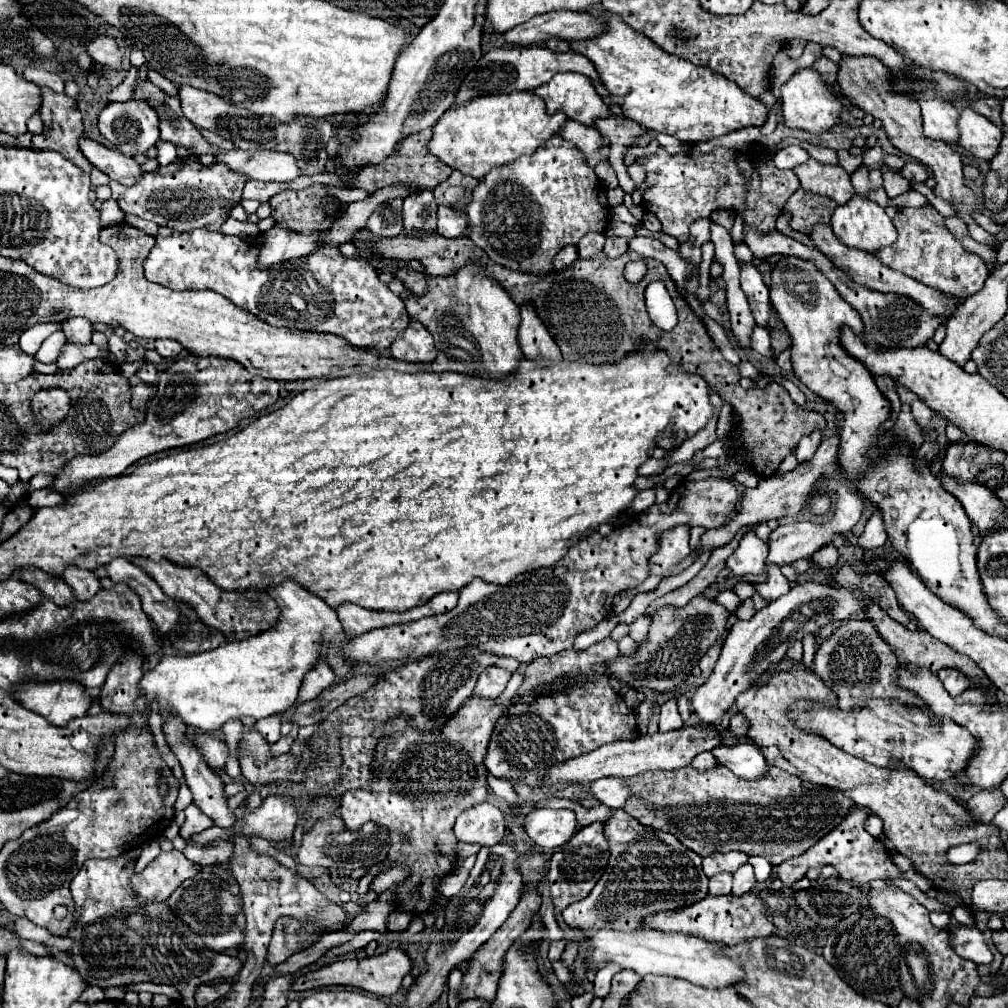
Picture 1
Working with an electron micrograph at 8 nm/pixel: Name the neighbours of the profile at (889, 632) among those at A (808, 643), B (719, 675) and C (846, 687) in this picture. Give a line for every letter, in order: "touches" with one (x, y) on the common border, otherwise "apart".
A: apart
B: touches (864, 609)
C: touches (883, 640)

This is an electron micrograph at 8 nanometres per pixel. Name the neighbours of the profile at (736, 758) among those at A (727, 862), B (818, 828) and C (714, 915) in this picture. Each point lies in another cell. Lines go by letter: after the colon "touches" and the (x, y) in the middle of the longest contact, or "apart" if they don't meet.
A: apart
B: touches (742, 777)
C: apart

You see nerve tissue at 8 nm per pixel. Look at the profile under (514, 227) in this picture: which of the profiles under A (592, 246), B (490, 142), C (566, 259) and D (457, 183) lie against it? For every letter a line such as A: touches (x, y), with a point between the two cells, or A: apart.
A: touches (587, 234)
B: touches (517, 158)
C: touches (558, 252)
D: touches (471, 195)

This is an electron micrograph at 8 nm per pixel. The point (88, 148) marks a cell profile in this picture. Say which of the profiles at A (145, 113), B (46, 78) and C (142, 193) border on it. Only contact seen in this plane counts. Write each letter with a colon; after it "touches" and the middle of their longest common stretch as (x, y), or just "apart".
A: touches (120, 151)
B: apart
C: touches (125, 184)

